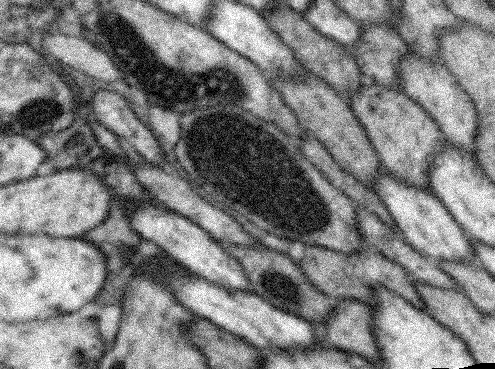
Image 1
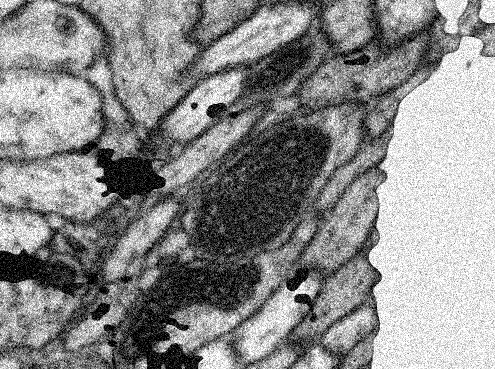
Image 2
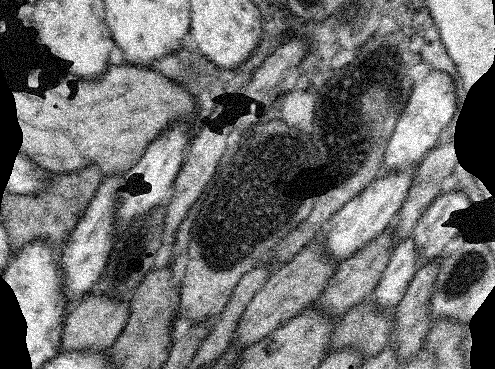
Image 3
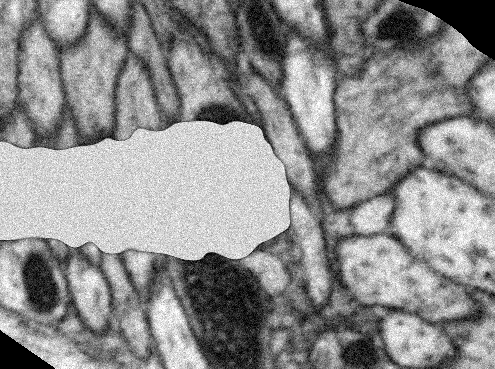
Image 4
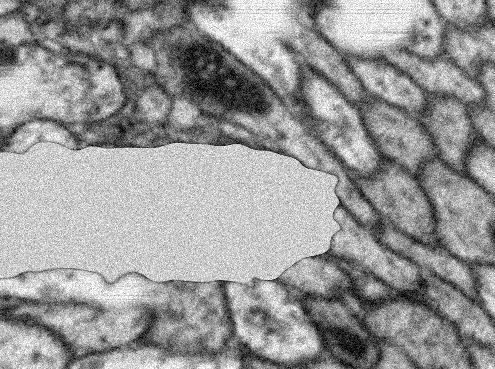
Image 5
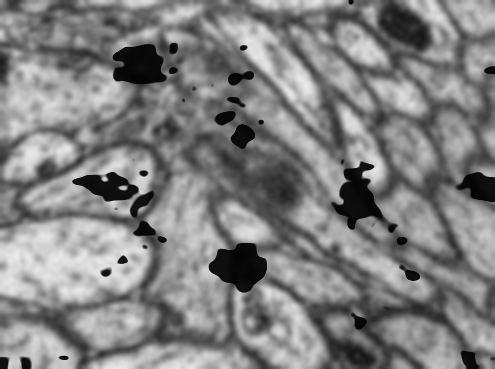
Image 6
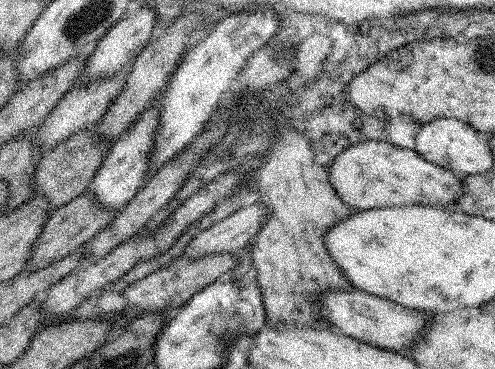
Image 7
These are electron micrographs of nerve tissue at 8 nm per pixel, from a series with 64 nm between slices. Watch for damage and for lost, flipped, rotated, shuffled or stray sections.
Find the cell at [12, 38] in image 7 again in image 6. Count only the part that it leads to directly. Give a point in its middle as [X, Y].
[475, 12]

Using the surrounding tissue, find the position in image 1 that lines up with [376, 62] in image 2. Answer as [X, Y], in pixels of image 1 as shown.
[384, 295]

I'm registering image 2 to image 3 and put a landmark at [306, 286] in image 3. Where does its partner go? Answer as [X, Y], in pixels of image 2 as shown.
[356, 226]

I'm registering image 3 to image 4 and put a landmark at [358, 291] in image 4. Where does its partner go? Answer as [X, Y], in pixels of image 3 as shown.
[258, 31]

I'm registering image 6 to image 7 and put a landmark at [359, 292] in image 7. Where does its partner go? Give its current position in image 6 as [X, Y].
[139, 295]

